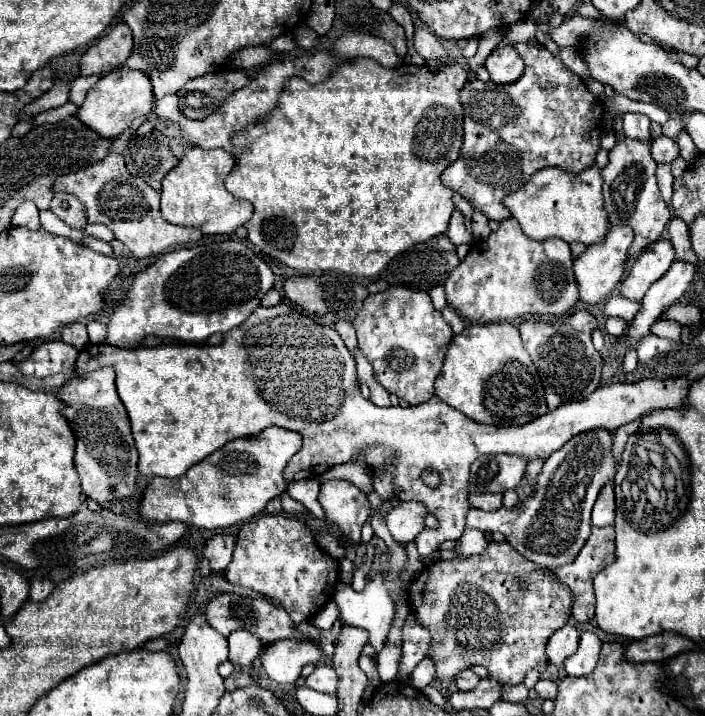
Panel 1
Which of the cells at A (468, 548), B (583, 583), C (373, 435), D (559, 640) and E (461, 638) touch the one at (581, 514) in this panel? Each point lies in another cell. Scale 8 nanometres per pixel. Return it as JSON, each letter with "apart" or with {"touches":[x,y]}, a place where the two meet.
{"A":{"touches":[478,530]},"B":{"touches":[577,553]},"C":{"touches":[574,436]},"D":"apart","E":{"touches":[527,558]}}

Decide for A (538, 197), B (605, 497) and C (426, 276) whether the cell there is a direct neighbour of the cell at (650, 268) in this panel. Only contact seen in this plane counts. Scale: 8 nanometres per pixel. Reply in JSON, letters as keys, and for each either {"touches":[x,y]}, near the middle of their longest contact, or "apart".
{"A":"apart","B":"apart","C":"apart"}

